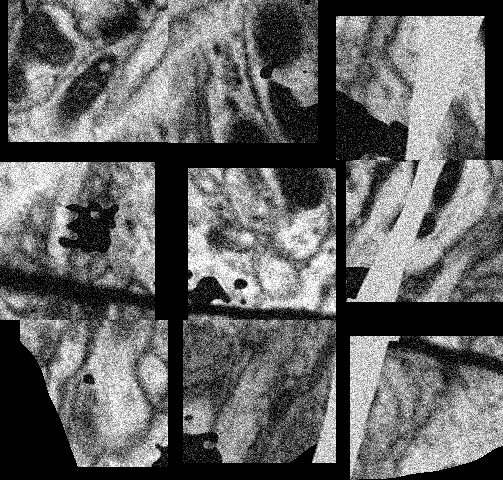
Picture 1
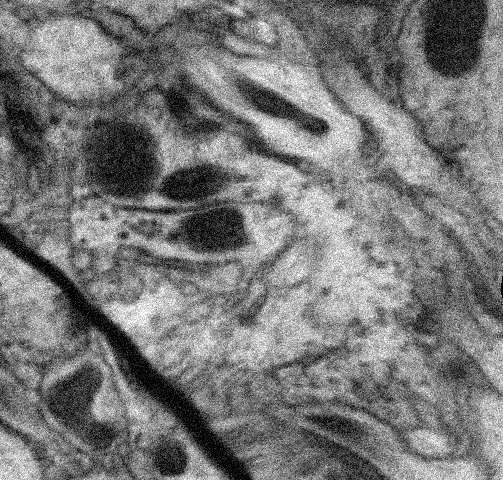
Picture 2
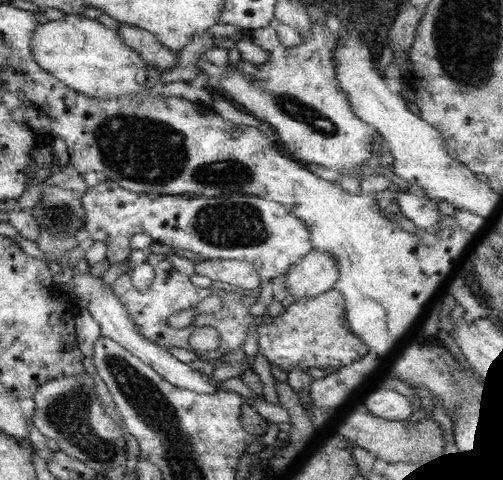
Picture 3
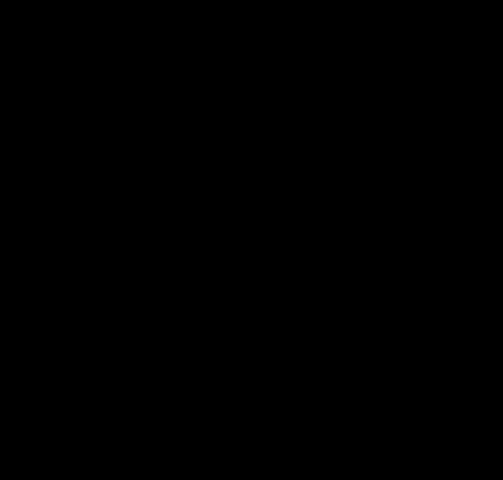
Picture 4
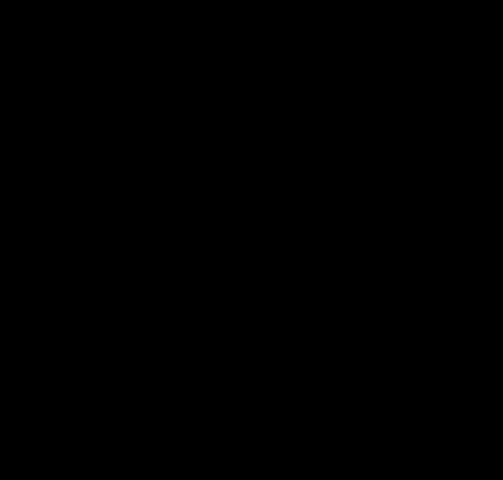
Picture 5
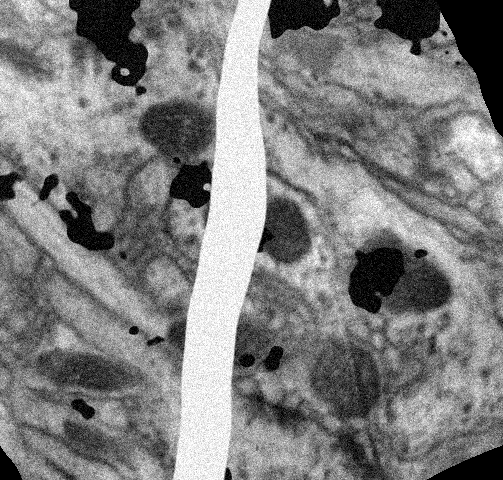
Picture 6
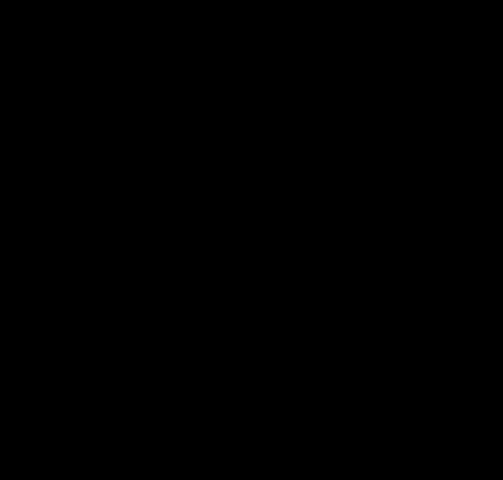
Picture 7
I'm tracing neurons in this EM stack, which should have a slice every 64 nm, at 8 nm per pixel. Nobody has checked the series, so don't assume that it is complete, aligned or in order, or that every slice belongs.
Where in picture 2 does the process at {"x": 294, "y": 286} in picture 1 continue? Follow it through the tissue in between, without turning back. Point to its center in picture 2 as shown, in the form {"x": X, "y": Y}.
{"x": 296, "y": 265}

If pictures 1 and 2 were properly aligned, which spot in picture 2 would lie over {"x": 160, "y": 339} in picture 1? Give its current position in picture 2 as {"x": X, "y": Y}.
{"x": 394, "y": 420}

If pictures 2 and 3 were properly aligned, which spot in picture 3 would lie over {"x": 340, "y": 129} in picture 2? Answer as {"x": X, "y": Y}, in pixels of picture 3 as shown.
{"x": 353, "y": 135}

